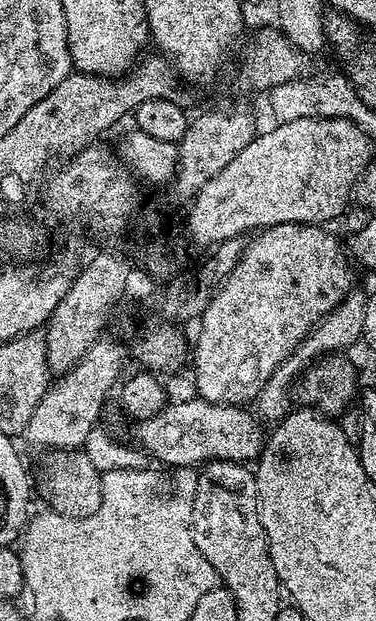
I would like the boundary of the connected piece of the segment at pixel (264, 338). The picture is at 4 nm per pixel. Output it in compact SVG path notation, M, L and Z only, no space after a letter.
M280 224L258 231L254 240L244 245L241 257L201 311L197 337L191 340L193 384L200 399L238 406L248 405L248 400L256 401L273 371L297 351L328 312L354 291L354 265L342 241L340 244L329 230L316 224Z

